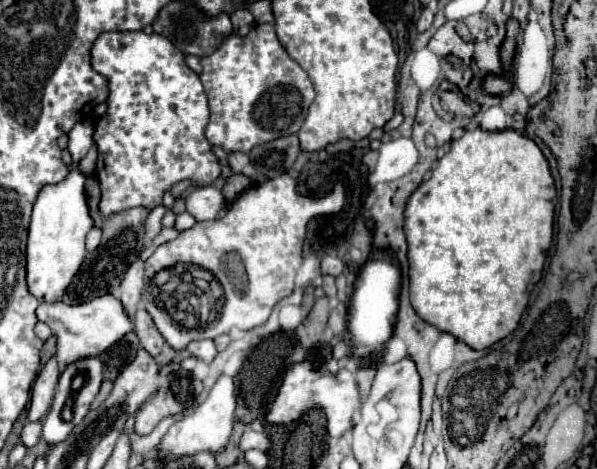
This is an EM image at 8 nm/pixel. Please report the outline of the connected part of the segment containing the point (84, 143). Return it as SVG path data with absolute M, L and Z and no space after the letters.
M92 121L76 123L74 129L68 133L68 151L72 155L72 167L64 181L44 185L34 201L32 209L32 221L28 229L28 249L26 249L26 271L28 271L28 287L34 297L40 301L60 301L62 293L70 285L72 277L78 273L86 249L84 239L86 233L94 227L94 221L90 217L90 207L86 201L86 175L78 169L78 163L86 157L94 133Z

